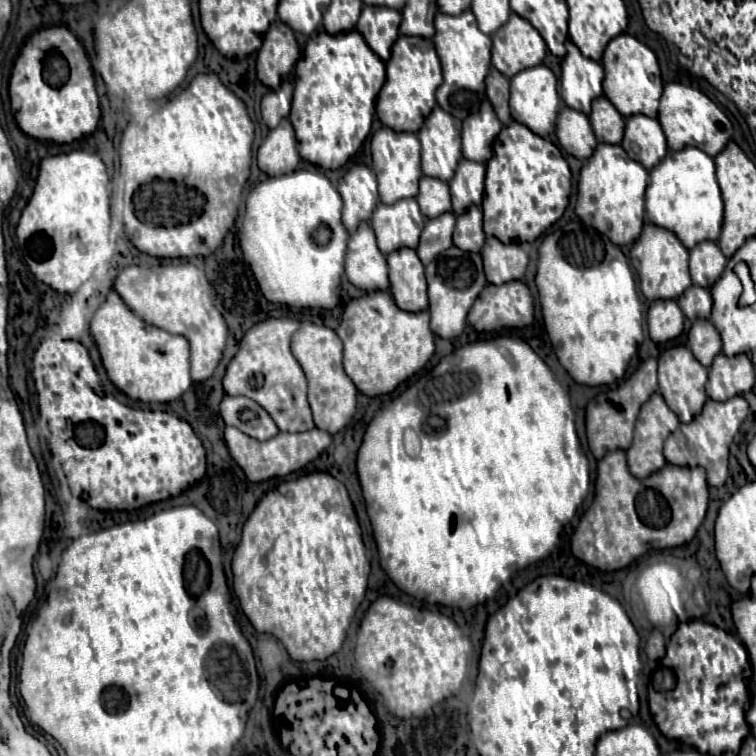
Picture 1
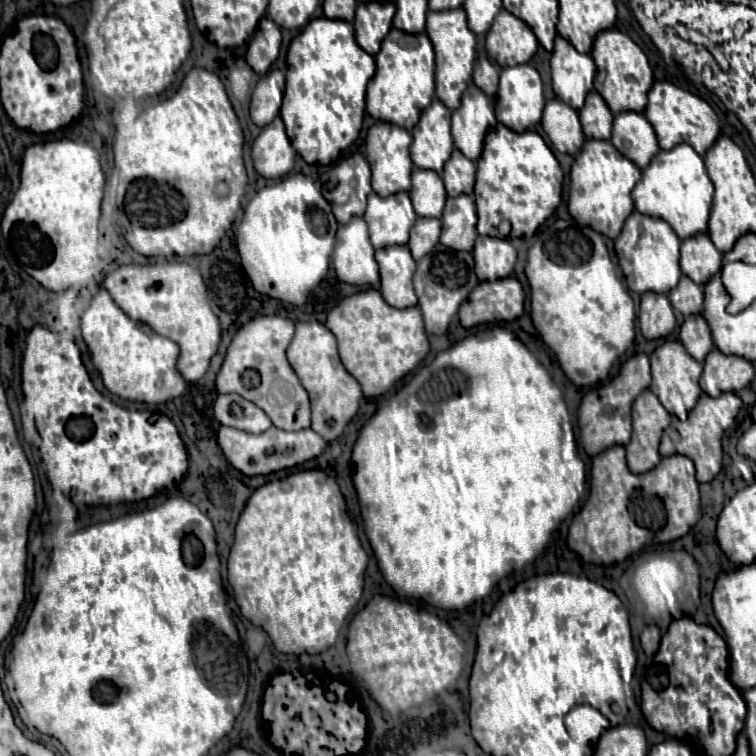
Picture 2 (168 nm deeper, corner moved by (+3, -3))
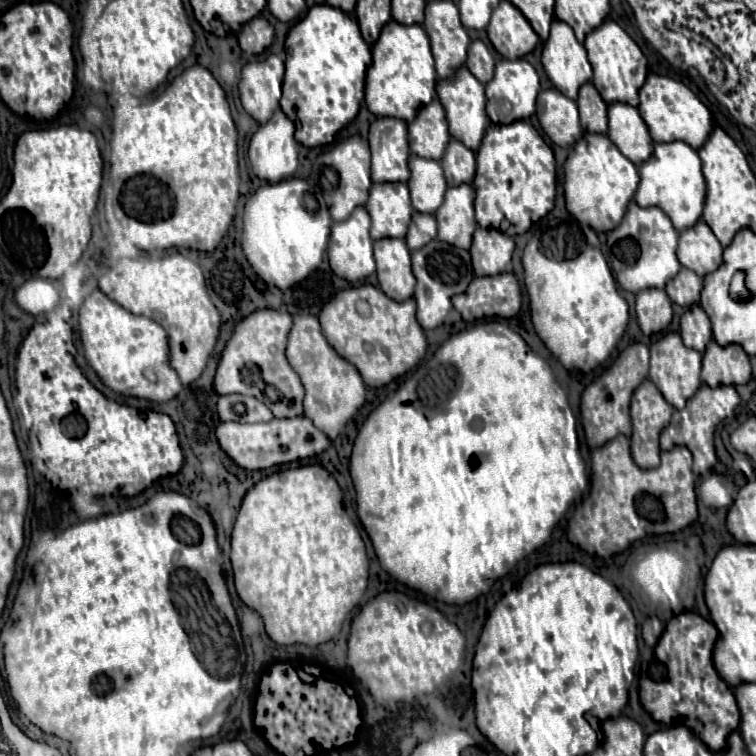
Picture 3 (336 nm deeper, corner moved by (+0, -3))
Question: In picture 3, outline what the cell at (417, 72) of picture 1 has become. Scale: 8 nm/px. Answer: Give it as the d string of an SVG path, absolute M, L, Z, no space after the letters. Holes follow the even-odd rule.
M391 19L381 29L371 55L373 59L365 77L365 103L369 111L411 123L419 109L435 97L437 73L425 29L421 25L401 25Z

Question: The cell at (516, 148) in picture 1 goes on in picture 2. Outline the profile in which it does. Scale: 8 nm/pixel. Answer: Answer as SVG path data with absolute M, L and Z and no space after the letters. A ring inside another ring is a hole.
M498 123L490 129L482 157L478 159L478 175L476 175L476 211L478 211L478 233L500 237L498 225L502 219L512 223L510 239L530 239L538 225L550 217L562 201L562 169L544 143L544 139L536 131L514 133Z

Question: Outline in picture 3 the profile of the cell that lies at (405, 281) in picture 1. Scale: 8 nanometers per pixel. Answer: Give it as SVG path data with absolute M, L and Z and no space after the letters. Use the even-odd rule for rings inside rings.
M385 237L373 243L373 251L381 291L393 301L405 301L413 297L415 277L411 273L411 259L405 239Z

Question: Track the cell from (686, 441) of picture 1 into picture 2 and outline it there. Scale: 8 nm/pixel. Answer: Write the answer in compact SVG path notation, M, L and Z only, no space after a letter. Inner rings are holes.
M702 393L698 399L698 405L688 413L687 420L680 421L677 417L672 417L671 424L664 431L660 441L660 455L668 457L674 453L680 453L690 457L696 465L698 481L710 483L722 469L722 445L720 445L722 433L734 423L740 409L742 409L742 399L734 393L722 393L720 397L710 397Z

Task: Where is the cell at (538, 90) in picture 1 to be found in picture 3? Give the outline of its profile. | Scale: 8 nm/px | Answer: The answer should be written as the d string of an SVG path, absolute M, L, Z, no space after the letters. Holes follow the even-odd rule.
M501 59L495 65L495 75L485 83L487 113L493 123L511 123L517 119L529 119L535 113L535 99L539 93L539 75L525 59Z

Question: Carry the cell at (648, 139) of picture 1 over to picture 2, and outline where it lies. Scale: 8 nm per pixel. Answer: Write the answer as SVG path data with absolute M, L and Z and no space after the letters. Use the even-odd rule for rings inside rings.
M618 113L614 117L610 141L624 157L634 161L640 169L646 169L652 157L660 151L656 133L642 113Z

